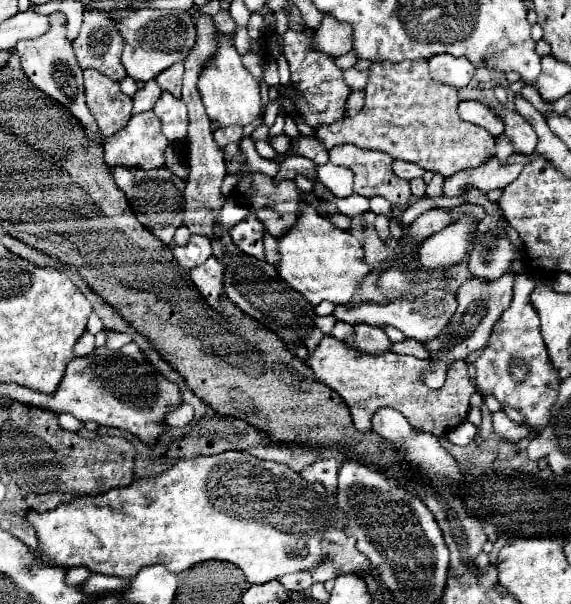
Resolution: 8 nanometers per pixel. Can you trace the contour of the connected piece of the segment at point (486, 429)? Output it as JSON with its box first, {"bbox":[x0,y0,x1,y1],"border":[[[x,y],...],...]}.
{"bbox":[478,397,493,439],"border":[[[483,397],[483,404],[480,409],[482,413],[482,423],[478,427],[478,429],[482,438],[487,439],[493,431],[493,426],[492,426],[491,412],[488,410],[488,408],[485,405],[484,397]]]}

